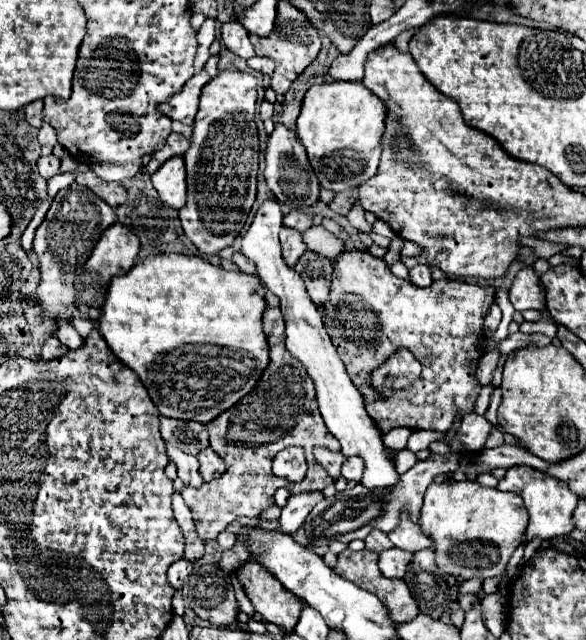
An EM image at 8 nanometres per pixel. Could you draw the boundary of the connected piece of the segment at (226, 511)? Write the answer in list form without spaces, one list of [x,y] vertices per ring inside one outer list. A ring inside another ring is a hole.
[[[278,307],[266,309],[263,314],[263,331],[270,343],[270,365],[264,371],[262,379],[258,381],[254,391],[246,395],[238,405],[220,413],[206,425],[210,433],[210,447],[226,461],[226,473],[210,483],[204,483],[200,489],[186,487],[182,491],[186,505],[192,509],[196,531],[204,541],[216,539],[216,535],[238,517],[258,517],[274,503],[274,493],[280,487],[288,489],[290,495],[298,495],[320,491],[322,487],[332,483],[324,467],[316,463],[312,453],[314,445],[326,447],[326,437],[330,437],[330,433],[328,429],[324,429],[322,421],[304,421],[320,419],[318,407],[314,407],[314,383],[310,381],[310,375],[306,373],[306,369],[302,369],[298,359],[294,359],[290,353],[282,355],[286,333],[284,319]],[[290,445],[300,445],[306,451],[308,473],[306,479],[300,483],[286,483],[270,471],[276,453]]]

